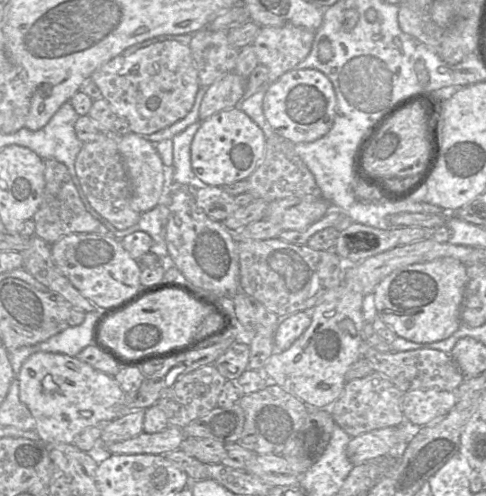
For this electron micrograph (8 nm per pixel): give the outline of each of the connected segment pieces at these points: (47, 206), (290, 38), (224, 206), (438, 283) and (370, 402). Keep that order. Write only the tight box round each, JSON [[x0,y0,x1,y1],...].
[[33,159,114,245],[251,26,315,85],[195,185,239,222],[374,257,466,343],[330,372,405,438]]

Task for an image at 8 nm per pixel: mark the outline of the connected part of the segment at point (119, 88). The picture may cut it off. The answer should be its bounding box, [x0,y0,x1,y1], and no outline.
[89,40,200,136]

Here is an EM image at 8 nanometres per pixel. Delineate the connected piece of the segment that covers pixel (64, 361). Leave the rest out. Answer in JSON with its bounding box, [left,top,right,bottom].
[18,353,137,444]

